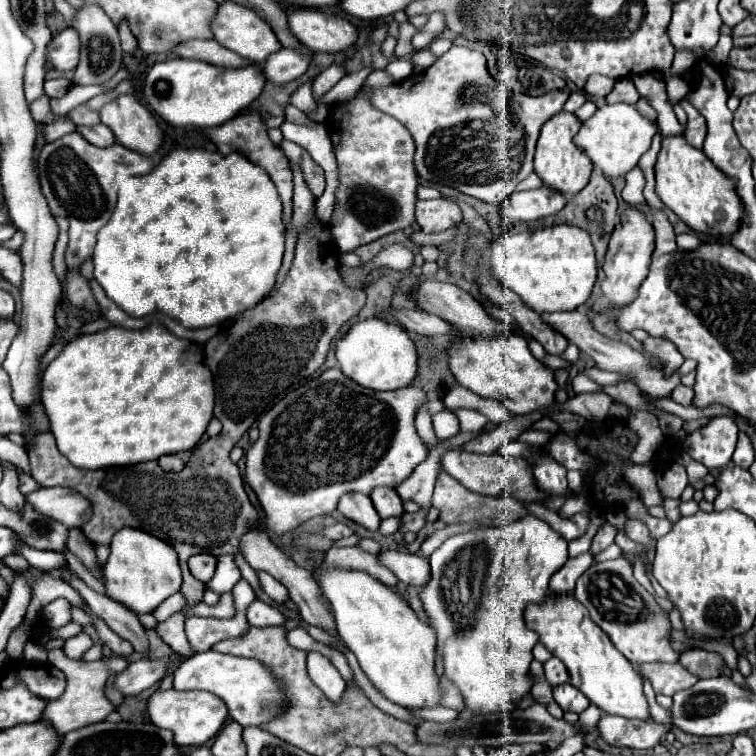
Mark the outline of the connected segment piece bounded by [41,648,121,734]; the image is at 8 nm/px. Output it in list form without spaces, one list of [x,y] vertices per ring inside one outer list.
[[[55,648],[55,650],[49,650],[49,662],[55,668],[63,670],[63,674],[67,676],[67,688],[65,688],[63,696],[57,700],[51,700],[43,712],[43,718],[41,718],[41,720],[51,722],[59,734],[67,734],[71,730],[101,722],[115,710],[111,700],[105,696],[105,682],[109,678],[109,672],[121,670],[121,658],[119,656],[111,656],[109,662],[103,662],[103,660],[79,662],[79,660],[67,658],[61,648]]]

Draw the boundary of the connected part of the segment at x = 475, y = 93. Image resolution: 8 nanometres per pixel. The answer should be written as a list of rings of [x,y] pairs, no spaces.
[[[453,46],[431,68],[423,72],[411,74],[409,78],[399,80],[393,86],[371,90],[373,106],[397,118],[411,132],[417,146],[415,168],[423,180],[451,186],[463,194],[469,194],[495,206],[501,206],[513,194],[515,184],[519,184],[533,172],[533,154],[541,126],[543,122],[547,122],[547,118],[553,118],[563,110],[567,98],[569,90],[551,90],[543,96],[527,96],[501,88],[499,82],[493,76],[489,76],[485,56],[465,46]]]

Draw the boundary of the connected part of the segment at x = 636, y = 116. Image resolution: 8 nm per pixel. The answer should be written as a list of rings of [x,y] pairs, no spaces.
[[[605,104],[587,122],[583,122],[579,134],[575,136],[575,144],[587,154],[593,166],[603,172],[603,176],[619,178],[637,166],[639,158],[649,150],[655,132],[655,124],[643,118],[635,106]]]

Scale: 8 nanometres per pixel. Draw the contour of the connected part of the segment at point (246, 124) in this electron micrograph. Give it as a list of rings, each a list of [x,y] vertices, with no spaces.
[[[259,112],[239,114],[219,128],[205,128],[205,130],[199,130],[199,132],[203,136],[207,136],[217,146],[217,150],[221,154],[229,154],[231,150],[239,150],[249,162],[261,166],[271,176],[271,180],[275,182],[275,186],[279,190],[281,202],[283,202],[283,224],[289,224],[291,216],[293,216],[293,172],[289,168],[289,160],[285,158],[285,154],[267,136],[267,126],[265,126],[263,116]]]

